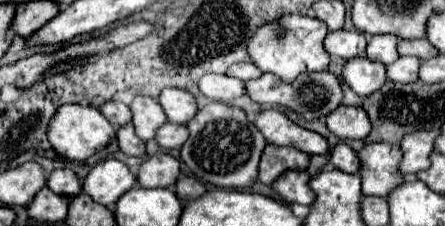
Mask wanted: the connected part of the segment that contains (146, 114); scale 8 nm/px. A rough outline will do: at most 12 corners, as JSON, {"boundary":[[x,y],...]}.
{"boundary":[[137,95],[133,111],[135,133],[153,139],[167,121],[153,97]]}

